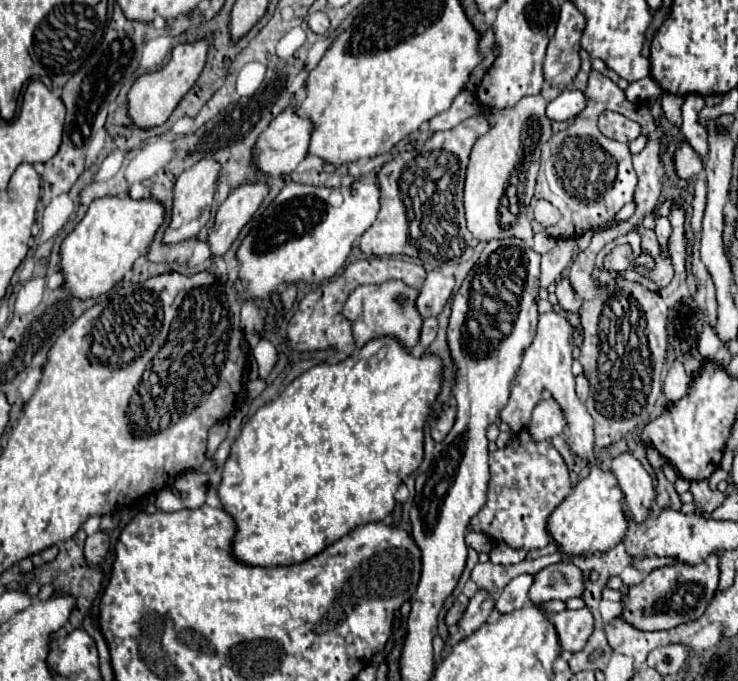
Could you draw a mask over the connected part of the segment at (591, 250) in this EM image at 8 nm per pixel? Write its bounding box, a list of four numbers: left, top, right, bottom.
[570,126,668,448]

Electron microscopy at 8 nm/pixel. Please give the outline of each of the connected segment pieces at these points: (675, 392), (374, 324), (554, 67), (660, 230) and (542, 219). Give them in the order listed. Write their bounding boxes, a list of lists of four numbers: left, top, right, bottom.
[[664,362,692,402],[342,280,422,348],[544,2,586,88],[656,216,670,250],[534,200,560,226]]

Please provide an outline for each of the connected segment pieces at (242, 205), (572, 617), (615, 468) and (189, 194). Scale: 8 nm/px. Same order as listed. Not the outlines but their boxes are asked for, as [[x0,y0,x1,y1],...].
[[208,182,270,256],[548,608,594,652],[612,452,656,520],[164,160,220,242]]

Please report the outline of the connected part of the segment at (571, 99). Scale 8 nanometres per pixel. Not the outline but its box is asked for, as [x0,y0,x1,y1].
[546,90,586,122]

